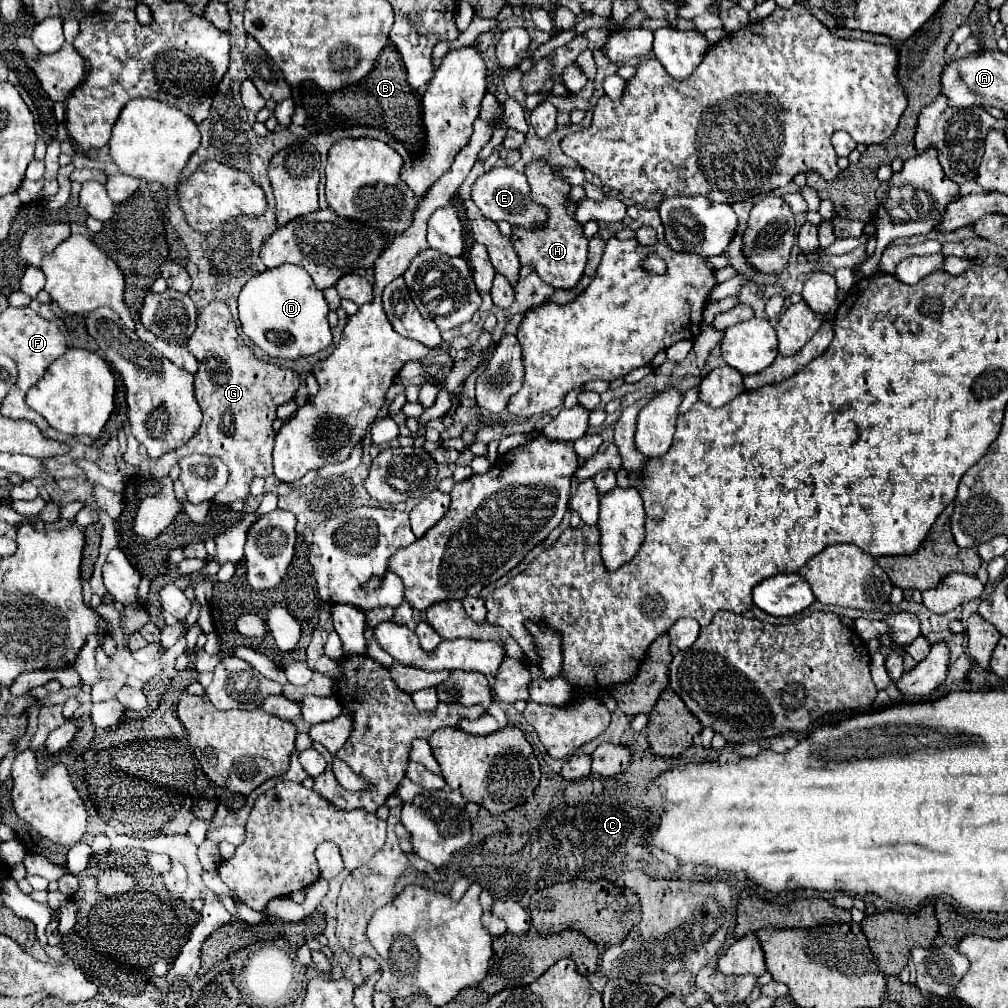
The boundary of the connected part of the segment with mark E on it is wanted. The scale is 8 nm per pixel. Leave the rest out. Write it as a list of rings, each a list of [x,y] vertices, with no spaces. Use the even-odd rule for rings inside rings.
[[[512,167],[490,169],[482,177],[478,177],[472,185],[472,201],[492,221],[504,219],[512,225],[542,225],[542,221],[546,221],[546,211],[530,201],[530,187],[524,173],[518,173]]]

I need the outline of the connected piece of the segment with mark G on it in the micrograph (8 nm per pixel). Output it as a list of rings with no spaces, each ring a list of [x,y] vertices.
[[[214,301],[198,315],[198,327],[192,333],[186,349],[198,359],[198,373],[194,375],[196,399],[202,407],[204,419],[194,437],[184,445],[168,451],[158,459],[146,457],[140,463],[140,475],[160,481],[174,463],[186,455],[208,455],[220,459],[228,467],[226,487],[214,495],[214,503],[228,505],[236,499],[248,497],[248,485],[254,477],[272,475],[272,447],[276,409],[294,399],[298,389],[298,375],[292,369],[266,363],[256,357],[252,347],[240,337],[228,305]]]

